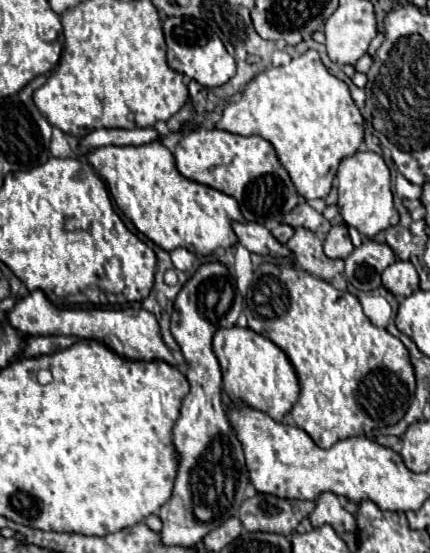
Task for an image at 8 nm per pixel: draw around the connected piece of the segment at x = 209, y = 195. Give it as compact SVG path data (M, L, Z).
M160 141L140 147L98 147L90 151L86 159L110 185L110 195L118 209L142 235L164 251L184 247L196 255L212 255L214 249L236 245L238 239L232 231L232 223L246 221L236 199L182 177L174 165L172 153Z

